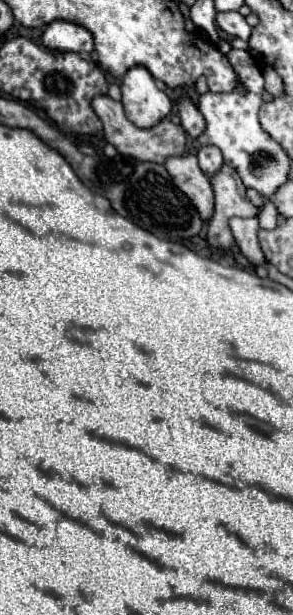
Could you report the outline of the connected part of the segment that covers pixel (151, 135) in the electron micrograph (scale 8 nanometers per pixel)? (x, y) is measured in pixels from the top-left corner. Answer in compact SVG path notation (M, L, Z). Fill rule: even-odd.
M101 95L101 97L95 97L91 101L93 105L93 111L97 113L97 117L101 119L103 123L103 133L105 133L105 139L121 153L121 155L127 155L127 157L133 157L137 161L153 161L153 163L163 163L169 155L185 155L187 153L187 135L185 135L185 129L181 125L175 125L171 123L169 119L163 119L159 121L155 127L151 129L139 129L135 127L125 111L123 111L123 105L113 101L111 97L107 95Z

